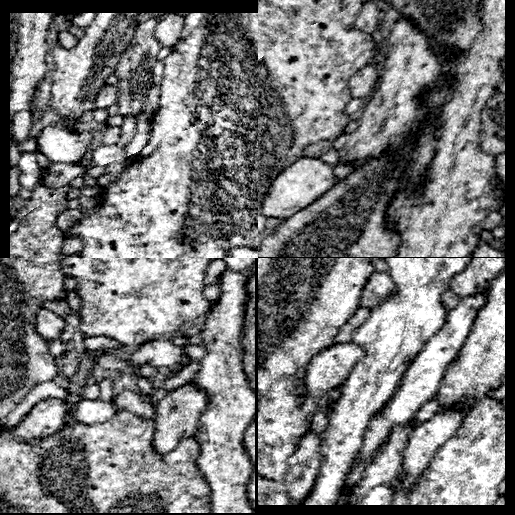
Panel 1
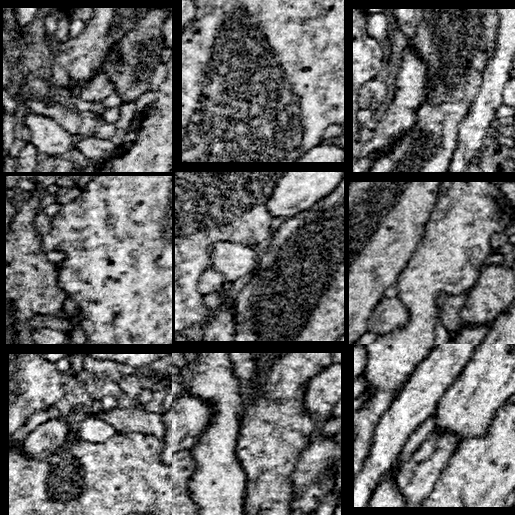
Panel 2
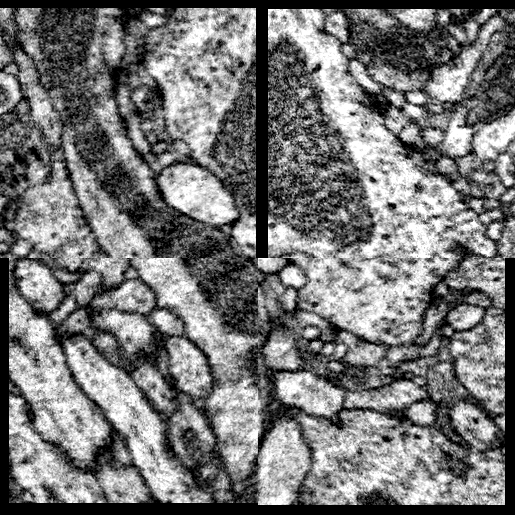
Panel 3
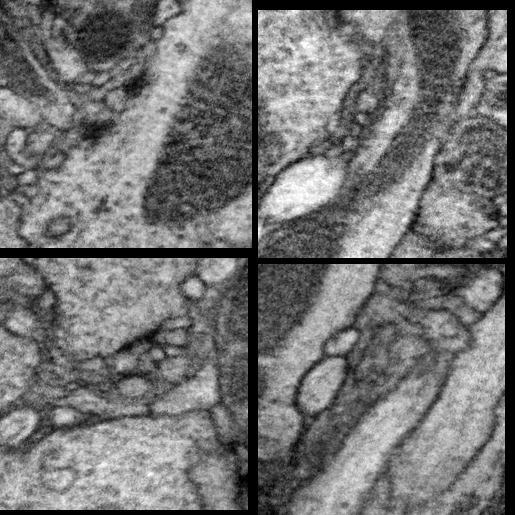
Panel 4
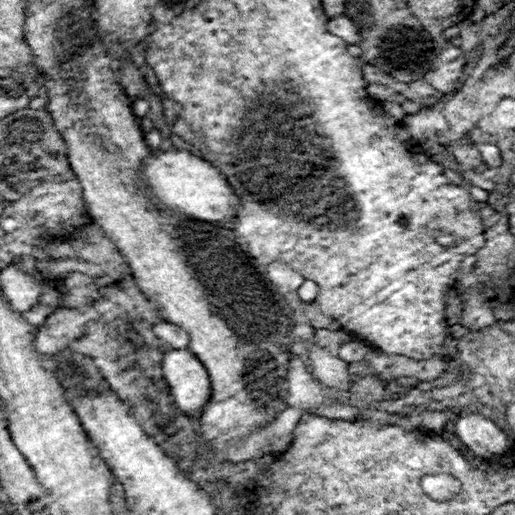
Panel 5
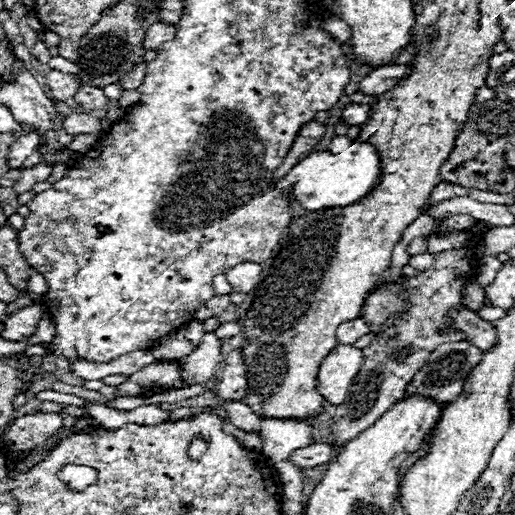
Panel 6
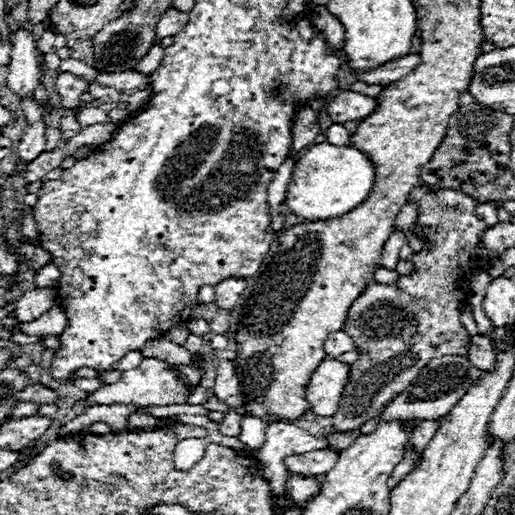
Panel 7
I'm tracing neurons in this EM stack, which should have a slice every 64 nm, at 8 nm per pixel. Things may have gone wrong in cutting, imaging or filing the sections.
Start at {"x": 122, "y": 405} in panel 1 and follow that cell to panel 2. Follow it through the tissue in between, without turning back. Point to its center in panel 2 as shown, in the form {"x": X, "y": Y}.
{"x": 132, "y": 420}

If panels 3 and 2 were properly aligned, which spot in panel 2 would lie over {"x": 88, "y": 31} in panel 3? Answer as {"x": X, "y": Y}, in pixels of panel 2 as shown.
{"x": 432, "y": 35}

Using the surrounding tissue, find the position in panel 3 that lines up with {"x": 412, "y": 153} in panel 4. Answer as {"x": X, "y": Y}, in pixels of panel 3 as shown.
{"x": 87, "y": 151}

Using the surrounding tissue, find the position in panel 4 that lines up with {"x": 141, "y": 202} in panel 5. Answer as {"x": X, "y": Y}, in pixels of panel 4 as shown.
{"x": 362, "y": 204}

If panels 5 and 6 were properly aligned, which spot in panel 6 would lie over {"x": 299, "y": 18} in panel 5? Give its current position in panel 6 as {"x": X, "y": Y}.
{"x": 203, "y": 24}

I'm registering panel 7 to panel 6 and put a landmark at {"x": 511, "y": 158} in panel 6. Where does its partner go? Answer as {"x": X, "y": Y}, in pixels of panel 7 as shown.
{"x": 495, "y": 157}

